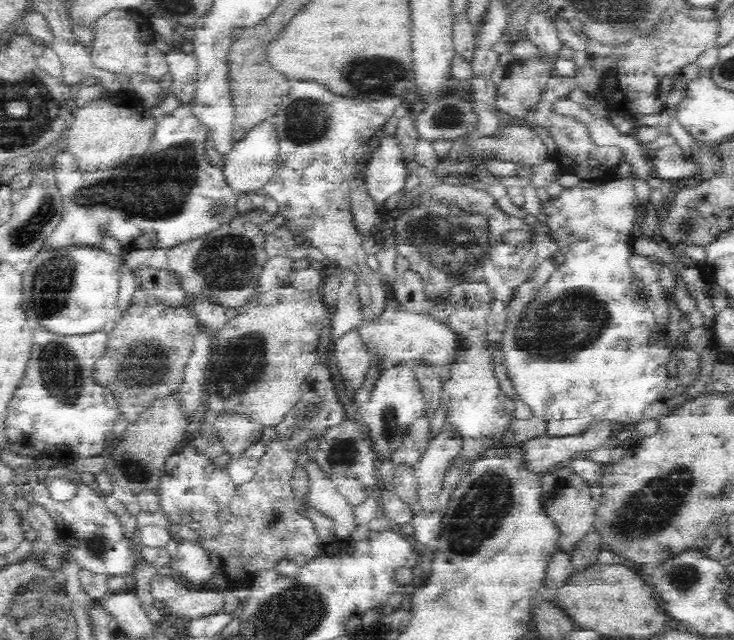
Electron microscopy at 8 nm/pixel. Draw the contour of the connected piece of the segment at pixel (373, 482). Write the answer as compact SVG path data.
M345 420L330 427L318 438L318 448L315 450L315 463L322 467L326 477L330 478L340 494L346 497L350 505L362 504L370 494L377 494L378 466L374 465L375 456L370 439L362 432L360 425L352 420Z

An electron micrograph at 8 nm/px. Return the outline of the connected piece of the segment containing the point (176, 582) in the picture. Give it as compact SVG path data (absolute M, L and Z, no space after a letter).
M156 573L151 580L152 584L152 597L156 603L162 607L170 607L172 614L176 619L182 617L188 621L195 620L196 618L203 618L209 616L209 614L216 614L223 612L224 606L224 592L214 590L212 588L188 590L185 588L184 582L174 575L161 576Z

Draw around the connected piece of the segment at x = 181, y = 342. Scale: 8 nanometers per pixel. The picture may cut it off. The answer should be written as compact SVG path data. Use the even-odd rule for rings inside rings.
M138 288L134 292L128 312L117 318L109 332L104 356L94 364L94 380L114 390L119 413L126 424L133 423L153 398L180 390L193 340L200 329L190 305L166 308L148 290Z

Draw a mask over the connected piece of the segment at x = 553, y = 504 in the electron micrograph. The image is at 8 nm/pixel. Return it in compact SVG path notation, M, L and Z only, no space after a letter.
M567 465L542 474L539 480L539 504L542 504L543 513L555 524L558 551L570 553L581 538L592 532L596 501L590 493L590 484Z

